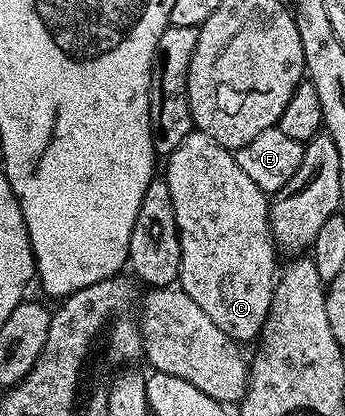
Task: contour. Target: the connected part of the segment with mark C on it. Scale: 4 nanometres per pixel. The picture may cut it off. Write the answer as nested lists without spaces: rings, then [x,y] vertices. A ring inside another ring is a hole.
[[[192,131],[169,154],[166,161],[167,174],[165,174],[165,180],[169,187],[169,195],[173,198],[173,215],[177,219],[177,231],[179,232],[179,242],[181,243],[178,288],[182,289],[185,295],[189,295],[190,299],[193,299],[205,311],[205,314],[213,319],[213,323],[224,332],[225,336],[231,338],[236,343],[251,341],[254,337],[256,340],[262,334],[263,324],[267,322],[267,316],[271,311],[271,300],[275,294],[275,282],[277,280],[277,265],[275,269],[277,246],[274,237],[271,235],[271,220],[267,214],[269,208],[268,194],[263,193],[261,187],[257,187],[257,183],[253,183],[253,179],[249,179],[249,175],[245,175],[245,171],[241,171],[241,167],[237,167],[232,150],[221,147],[221,143],[217,143],[217,139],[209,139],[209,135],[198,131]]]

